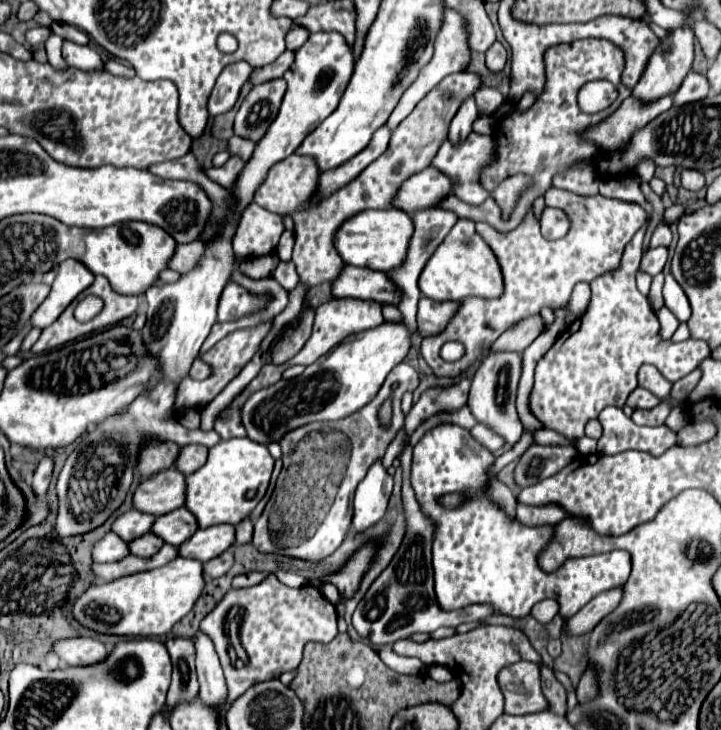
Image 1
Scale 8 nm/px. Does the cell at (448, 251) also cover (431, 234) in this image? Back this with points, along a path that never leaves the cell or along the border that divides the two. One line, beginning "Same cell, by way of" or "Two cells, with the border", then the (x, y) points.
Two cells, with the border (422, 297), (418, 287), (419, 276), (425, 264), (433, 255), (433, 252), (445, 240), (458, 219)

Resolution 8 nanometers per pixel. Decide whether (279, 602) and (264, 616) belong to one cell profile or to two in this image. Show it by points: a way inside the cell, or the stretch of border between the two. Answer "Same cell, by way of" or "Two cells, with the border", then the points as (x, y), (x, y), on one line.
Same cell, by way of (274, 612)

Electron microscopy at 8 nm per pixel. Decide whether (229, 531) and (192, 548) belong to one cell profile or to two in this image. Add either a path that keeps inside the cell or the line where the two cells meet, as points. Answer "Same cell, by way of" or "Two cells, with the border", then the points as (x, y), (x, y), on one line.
Same cell, by way of (211, 545)

